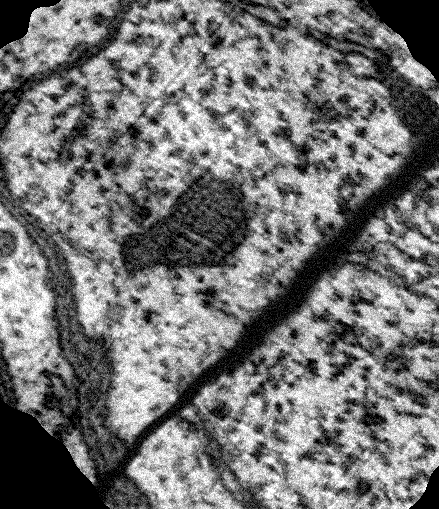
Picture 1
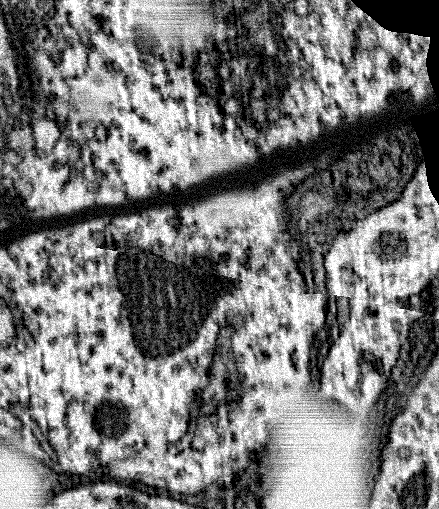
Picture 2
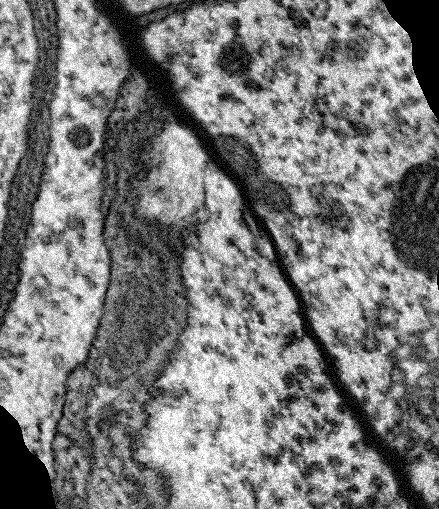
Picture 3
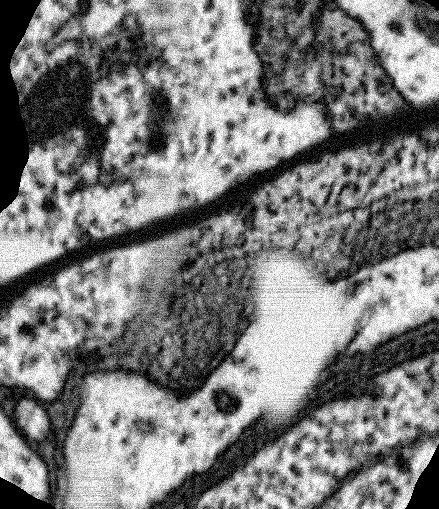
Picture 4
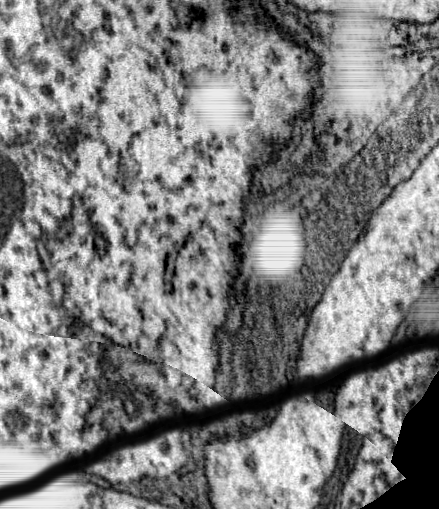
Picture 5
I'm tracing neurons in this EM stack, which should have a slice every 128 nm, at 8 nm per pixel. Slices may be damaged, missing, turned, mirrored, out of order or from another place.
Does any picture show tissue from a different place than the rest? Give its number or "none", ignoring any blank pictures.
none

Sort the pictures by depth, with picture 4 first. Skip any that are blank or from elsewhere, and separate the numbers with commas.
4, 5, 3, 2, 1

